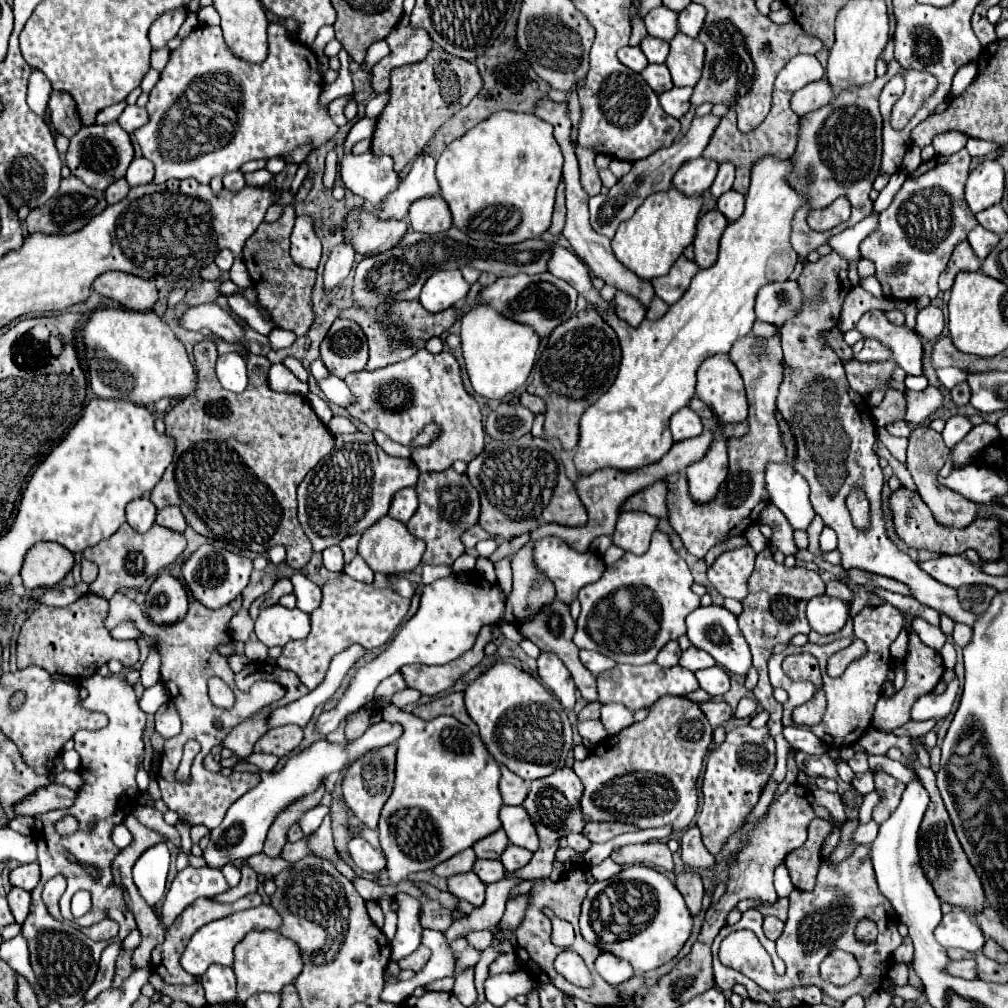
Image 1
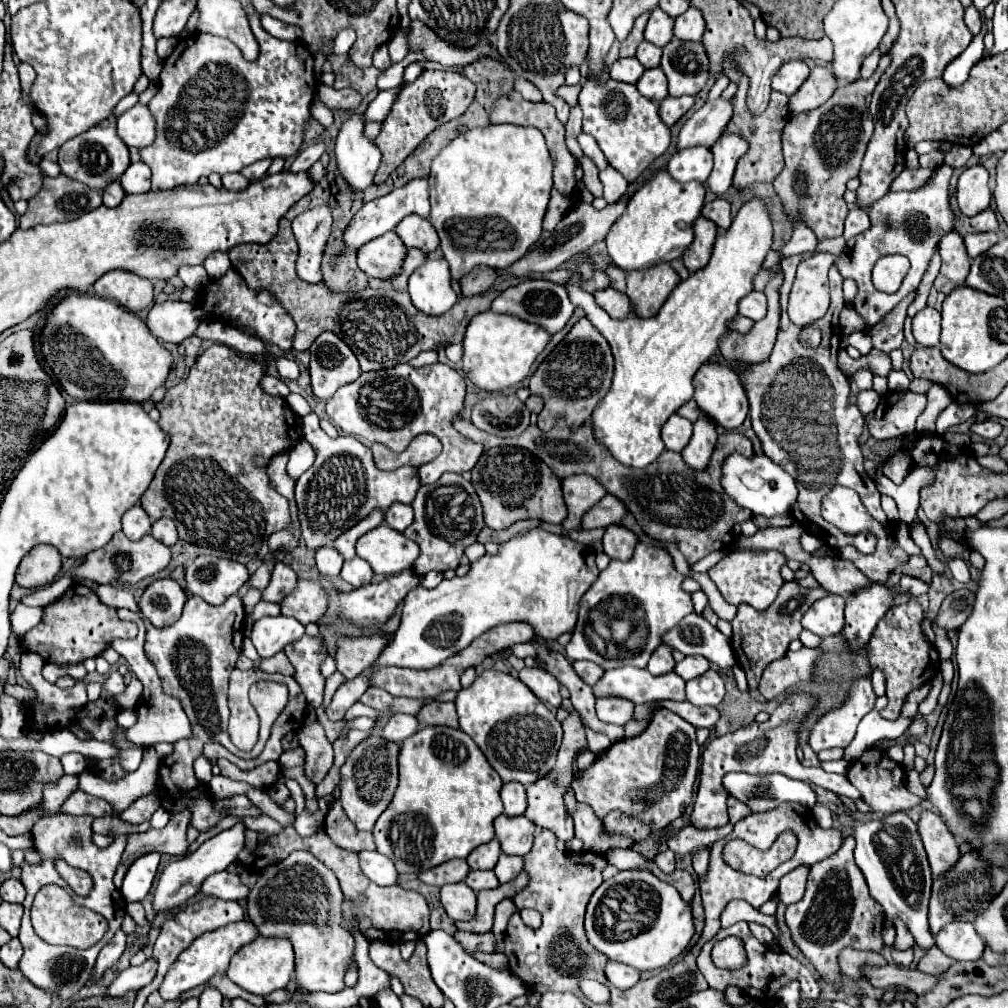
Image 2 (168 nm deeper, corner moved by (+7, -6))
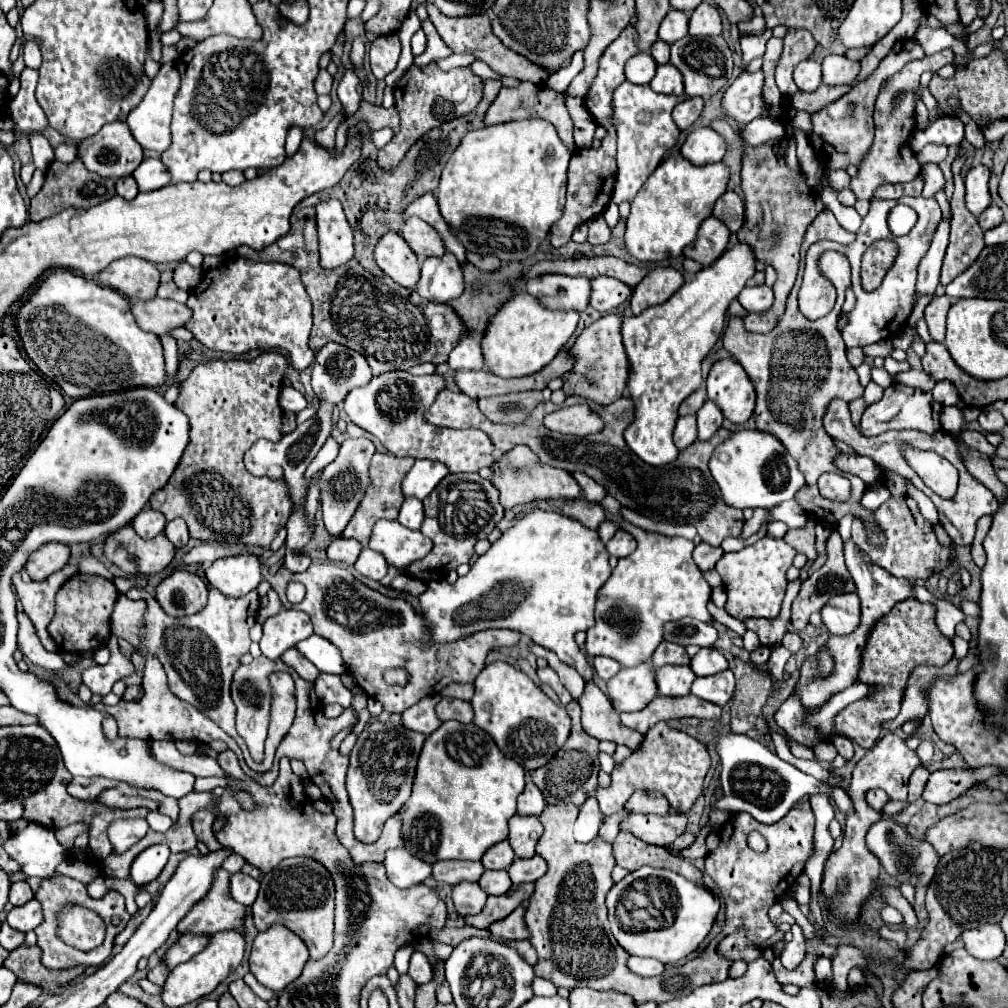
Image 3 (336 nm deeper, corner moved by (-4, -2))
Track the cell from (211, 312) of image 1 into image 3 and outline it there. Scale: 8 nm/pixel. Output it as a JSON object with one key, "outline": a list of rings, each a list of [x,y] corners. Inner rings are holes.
{"outline":[[[130,300],[130,310],[134,320],[144,332],[152,332],[156,336],[168,334],[172,328],[184,326],[190,320],[192,310],[186,304],[172,302],[172,300]]]}

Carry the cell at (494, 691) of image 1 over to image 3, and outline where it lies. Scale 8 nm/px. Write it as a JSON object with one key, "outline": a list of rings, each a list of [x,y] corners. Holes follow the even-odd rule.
{"outline":[[[492,662],[482,670],[482,674],[476,678],[476,694],[470,702],[474,708],[474,724],[486,730],[494,738],[502,754],[506,758],[514,758],[516,762],[520,762],[520,766],[526,772],[544,766],[570,736],[570,718],[564,706],[554,704],[524,672],[516,670],[508,662]]]}

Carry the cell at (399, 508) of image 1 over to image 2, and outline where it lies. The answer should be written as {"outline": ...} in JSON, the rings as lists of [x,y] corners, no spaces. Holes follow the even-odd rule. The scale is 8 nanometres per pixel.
{"outline":[[[393,504],[389,506],[389,510],[385,512],[385,520],[383,520],[389,528],[403,532],[411,522],[413,522],[413,508],[409,504]]]}

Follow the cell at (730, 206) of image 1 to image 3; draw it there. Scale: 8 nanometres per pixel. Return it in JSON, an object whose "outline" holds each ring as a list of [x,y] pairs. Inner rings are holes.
{"outline":[[[724,192],[714,206],[712,212],[718,220],[722,220],[732,232],[738,232],[744,222],[744,200],[736,192]]]}

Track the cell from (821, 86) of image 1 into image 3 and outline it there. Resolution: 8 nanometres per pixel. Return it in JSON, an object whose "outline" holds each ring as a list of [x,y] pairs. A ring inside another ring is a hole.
{"outline":[[[830,54],[822,62],[822,80],[828,86],[840,86],[840,84],[850,84],[856,80],[860,72],[860,62],[848,60],[846,56]]]}

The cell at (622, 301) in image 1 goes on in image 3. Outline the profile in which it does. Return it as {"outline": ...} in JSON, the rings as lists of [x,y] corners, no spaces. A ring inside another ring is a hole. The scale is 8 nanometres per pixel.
{"outline":[[[608,276],[592,278],[590,286],[592,286],[590,306],[596,308],[598,312],[610,312],[618,308],[632,294],[632,290],[624,286],[624,282],[608,278]]]}

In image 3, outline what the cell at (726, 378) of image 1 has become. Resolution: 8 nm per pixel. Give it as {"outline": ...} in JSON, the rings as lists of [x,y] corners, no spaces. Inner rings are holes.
{"outline":[[[718,360],[708,374],[708,398],[714,400],[722,414],[736,424],[746,422],[754,412],[754,386],[744,368],[732,360]]]}

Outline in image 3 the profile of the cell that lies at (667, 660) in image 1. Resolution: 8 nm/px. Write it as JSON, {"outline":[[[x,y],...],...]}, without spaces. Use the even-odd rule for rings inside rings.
{"outline":[[[662,642],[654,654],[652,654],[652,664],[658,668],[658,666],[666,666],[666,664],[690,664],[690,656],[686,654],[684,646],[678,646],[678,644],[668,644],[668,642]]]}

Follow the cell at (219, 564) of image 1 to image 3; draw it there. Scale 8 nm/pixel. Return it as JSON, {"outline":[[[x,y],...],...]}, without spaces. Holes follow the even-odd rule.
{"outline":[[[252,554],[222,558],[206,568],[208,582],[226,596],[244,596],[260,582],[260,562]]]}

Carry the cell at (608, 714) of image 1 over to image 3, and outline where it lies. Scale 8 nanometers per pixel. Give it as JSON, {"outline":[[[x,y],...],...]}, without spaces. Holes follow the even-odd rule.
{"outline":[[[648,662],[620,668],[616,678],[608,680],[608,696],[616,712],[636,712],[648,706],[656,696],[654,668]]]}

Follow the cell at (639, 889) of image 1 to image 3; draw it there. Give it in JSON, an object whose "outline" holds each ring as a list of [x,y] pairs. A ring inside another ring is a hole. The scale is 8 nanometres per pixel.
{"outline":[[[644,866],[636,872],[630,872],[620,884],[614,886],[614,890],[618,894],[618,888],[622,892],[622,890],[636,886],[638,882],[650,884],[648,888],[644,886],[642,892],[650,894],[652,906],[664,906],[666,936],[640,936],[640,940],[622,940],[622,936],[616,936],[616,940],[624,950],[628,950],[628,954],[636,954],[636,956],[630,956],[630,960],[628,960],[628,968],[632,972],[636,972],[640,976],[660,976],[666,968],[664,964],[678,962],[678,960],[686,958],[704,942],[704,938],[708,936],[708,932],[710,932],[710,928],[718,916],[720,900],[712,890],[704,888],[702,884],[694,884],[694,882],[686,880],[684,876],[672,872],[672,870],[662,870],[662,868],[652,868],[652,866]],[[648,880],[652,880],[654,886]],[[638,956],[648,956],[648,958],[638,958]],[[654,958],[660,962],[656,962]]]}

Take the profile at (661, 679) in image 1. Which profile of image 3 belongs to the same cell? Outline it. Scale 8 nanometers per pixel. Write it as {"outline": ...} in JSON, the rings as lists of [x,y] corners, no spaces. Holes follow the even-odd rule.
{"outline":[[[662,666],[656,668],[658,694],[662,696],[686,696],[690,694],[690,686],[696,674],[690,666]]]}

